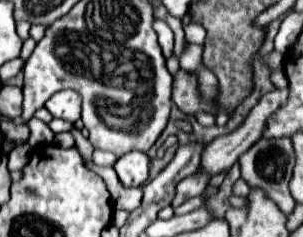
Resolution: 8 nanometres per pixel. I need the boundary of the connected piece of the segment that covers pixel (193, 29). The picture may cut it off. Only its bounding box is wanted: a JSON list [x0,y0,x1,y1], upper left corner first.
[184,23,206,43]

